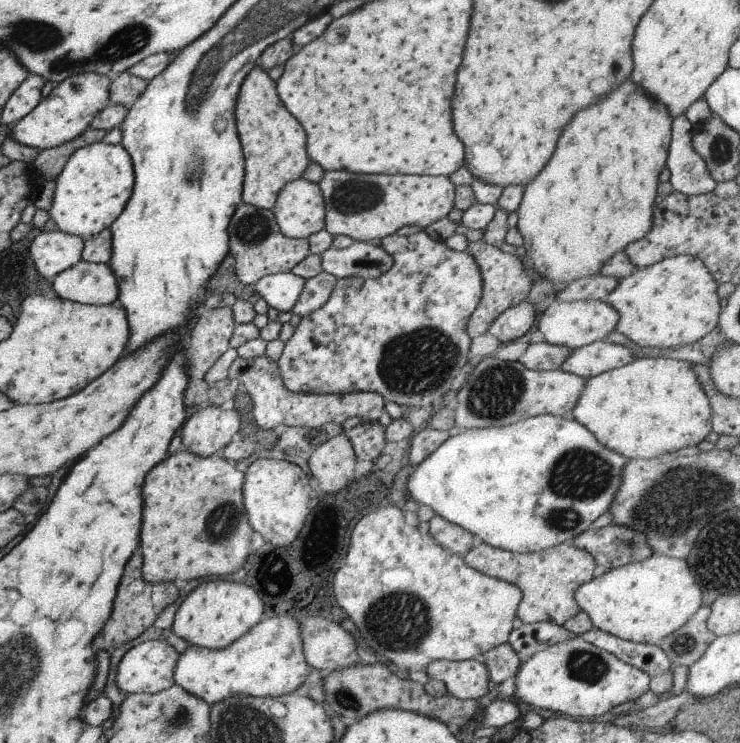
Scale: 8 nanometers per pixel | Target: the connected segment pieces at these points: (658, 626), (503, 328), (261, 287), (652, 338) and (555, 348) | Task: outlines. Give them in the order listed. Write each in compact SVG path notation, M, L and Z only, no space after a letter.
M653 554L644 561L630 562L593 577L575 589L574 599L580 611L587 614L593 627L626 641L658 645L663 638L681 628L697 612L697 608L701 606L701 588L695 586L695 578L691 576L689 566L683 558L667 558L661 554Z
M521 301L497 316L489 325L487 332L500 343L511 342L523 336L531 328L533 320L535 320L535 309L529 303Z
M277 273L254 282L254 289L268 306L278 312L287 312L299 300L305 280L293 273Z
M675 255L663 259L654 265L635 269L629 276L618 280L616 287L608 294L607 301L618 314L616 330L623 334L627 340L635 342L639 347L655 348L665 351L668 348L693 344L705 334L709 334L718 326L719 301L717 298L717 286L712 279L707 264L695 257L688 255Z
M545 342L531 343L525 350L519 350L515 361L531 370L557 371L571 353L572 349L567 347Z

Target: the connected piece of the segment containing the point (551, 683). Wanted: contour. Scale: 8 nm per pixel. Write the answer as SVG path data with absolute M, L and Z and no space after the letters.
M575 638L533 653L521 662L514 680L517 702L530 704L534 709L547 708L572 719L589 720L605 714L617 704L639 698L649 690L650 676L625 664L614 654Z

